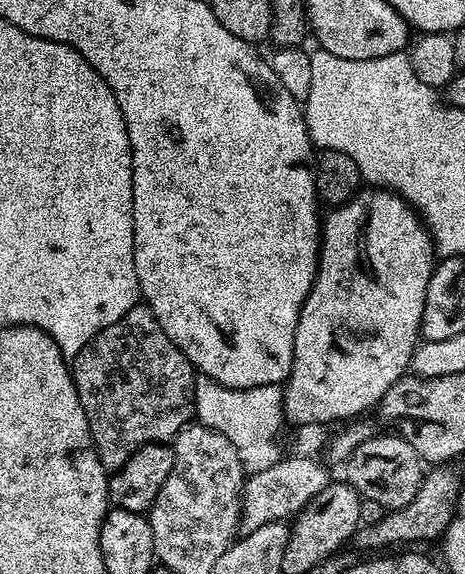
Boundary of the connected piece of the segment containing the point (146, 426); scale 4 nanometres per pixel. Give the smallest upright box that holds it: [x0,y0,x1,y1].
[71,304,195,472]

